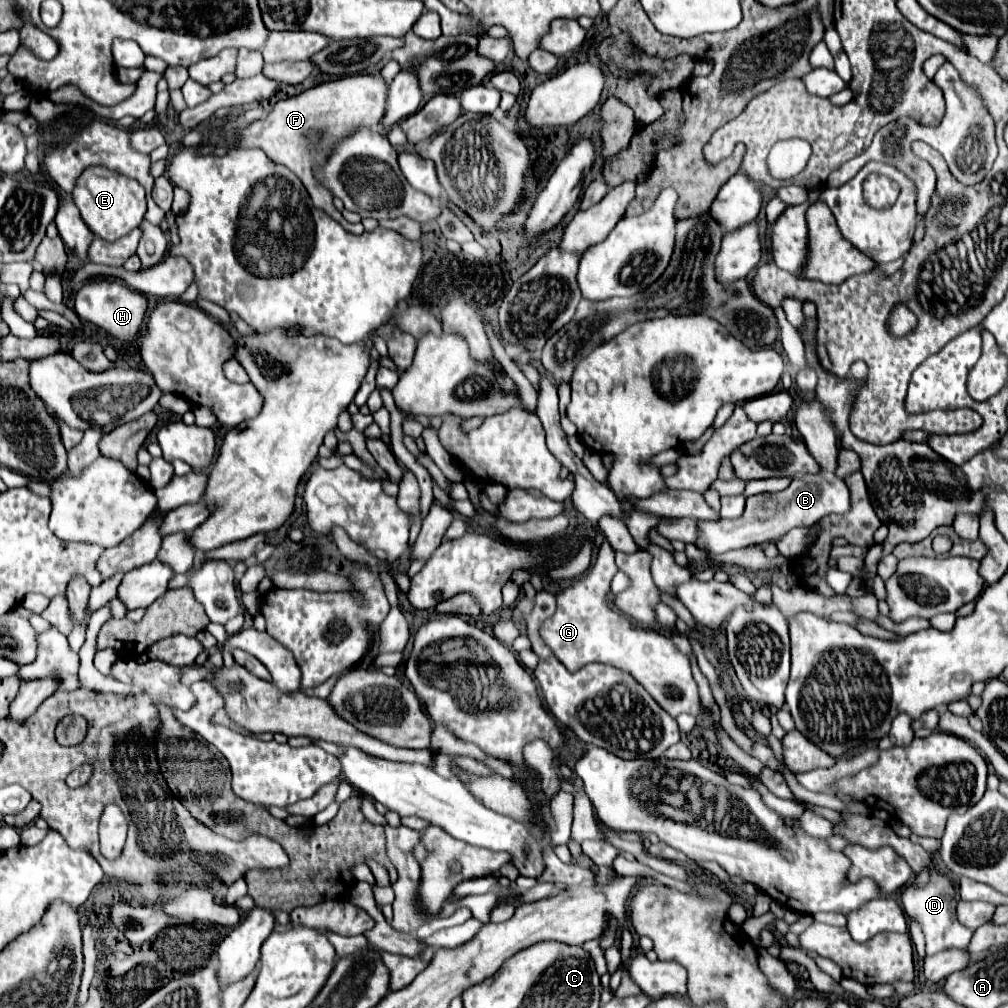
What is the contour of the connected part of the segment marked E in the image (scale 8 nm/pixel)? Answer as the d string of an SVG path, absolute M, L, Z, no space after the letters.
M103 167L85 169L79 175L79 181L75 183L71 197L77 209L81 211L83 221L89 225L89 229L105 241L117 241L119 237L137 229L147 211L145 189L135 179L129 179L125 175L119 175Z

